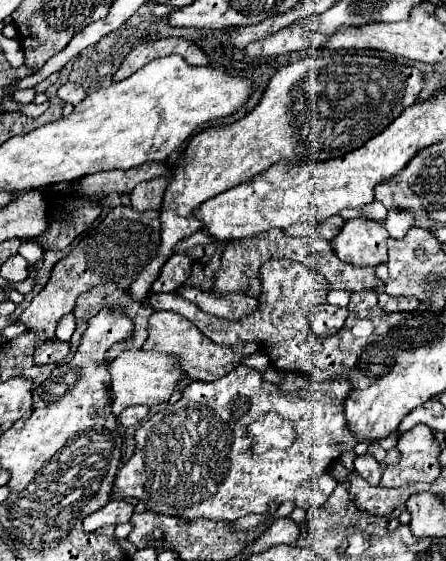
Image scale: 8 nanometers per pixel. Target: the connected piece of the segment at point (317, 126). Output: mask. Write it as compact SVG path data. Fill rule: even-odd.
M335 54L329 58L303 58L295 64L289 64L277 74L271 76L267 82L267 88L259 100L259 104L245 114L245 118L225 124L225 126L213 126L199 134L195 134L185 150L183 160L177 164L177 170L173 174L171 184L167 186L163 208L161 208L161 246L157 250L157 256L151 260L151 264L145 268L145 274L133 282L129 288L131 296L135 300L143 300L149 292L149 286L157 278L161 266L165 260L173 254L173 246L181 240L191 236L193 232L201 230L201 222L195 220L191 214L193 208L203 204L205 200L251 180L259 172L267 170L279 160L289 162L323 162L329 158L337 158L341 154L347 154L349 150L355 150L363 146L369 138L381 134L399 114L405 106L415 104L419 98L419 92L423 90L423 74L413 66L403 66L385 58L377 56L359 56L359 54Z

